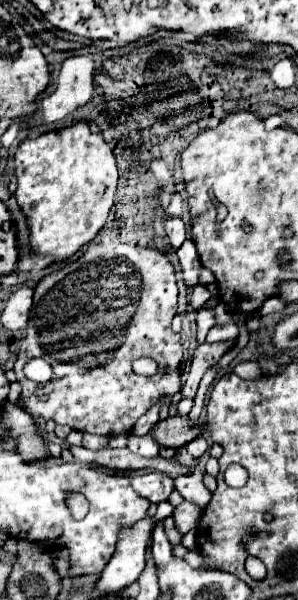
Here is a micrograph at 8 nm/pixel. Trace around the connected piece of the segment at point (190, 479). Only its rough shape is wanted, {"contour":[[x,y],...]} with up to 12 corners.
{"contour":[[204,470],[174,478],[174,488],[188,502],[208,506],[212,494],[203,483]]}

